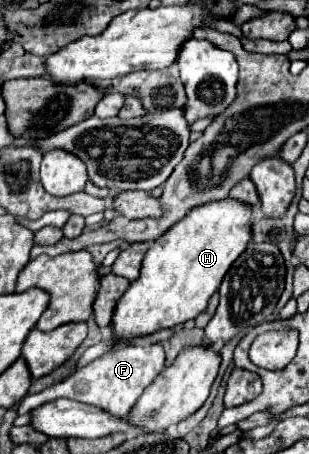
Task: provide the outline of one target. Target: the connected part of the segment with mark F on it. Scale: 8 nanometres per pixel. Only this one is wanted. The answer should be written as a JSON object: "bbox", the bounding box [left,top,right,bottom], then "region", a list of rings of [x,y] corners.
{"bbox":[18,344,164,418],"region":[[[160,344],[152,346],[124,346],[124,348],[114,348],[106,352],[104,356],[96,358],[94,362],[86,364],[84,368],[78,368],[72,376],[66,380],[38,392],[38,394],[28,394],[20,404],[18,404],[18,414],[28,414],[30,410],[42,406],[44,402],[56,400],[56,398],[70,398],[78,400],[82,404],[92,404],[116,418],[124,418],[138,396],[142,396],[144,388],[148,388],[154,378],[162,372],[164,368],[164,350]]]}

